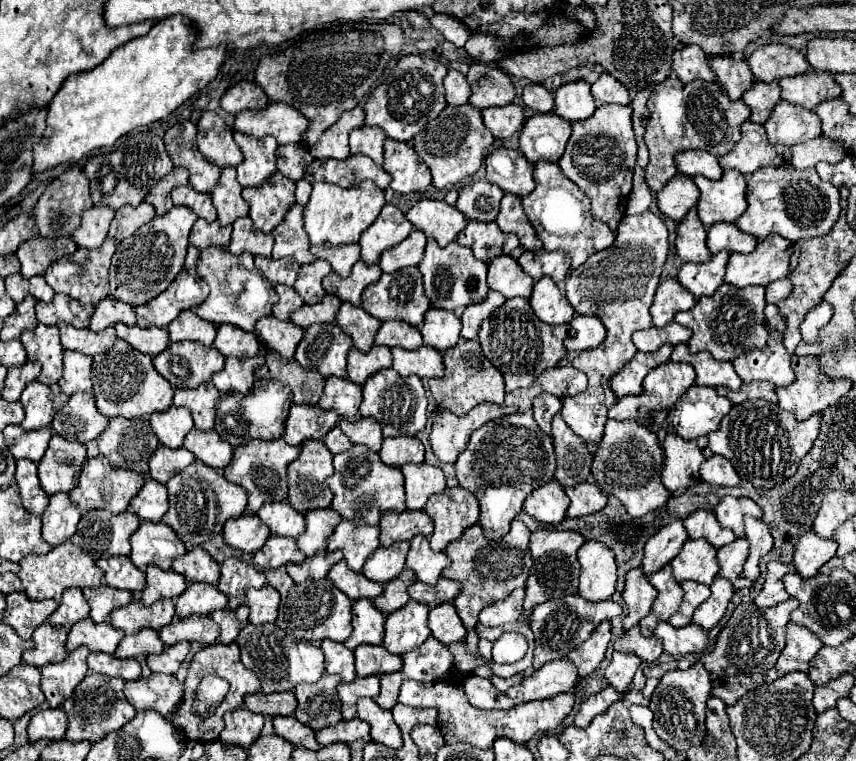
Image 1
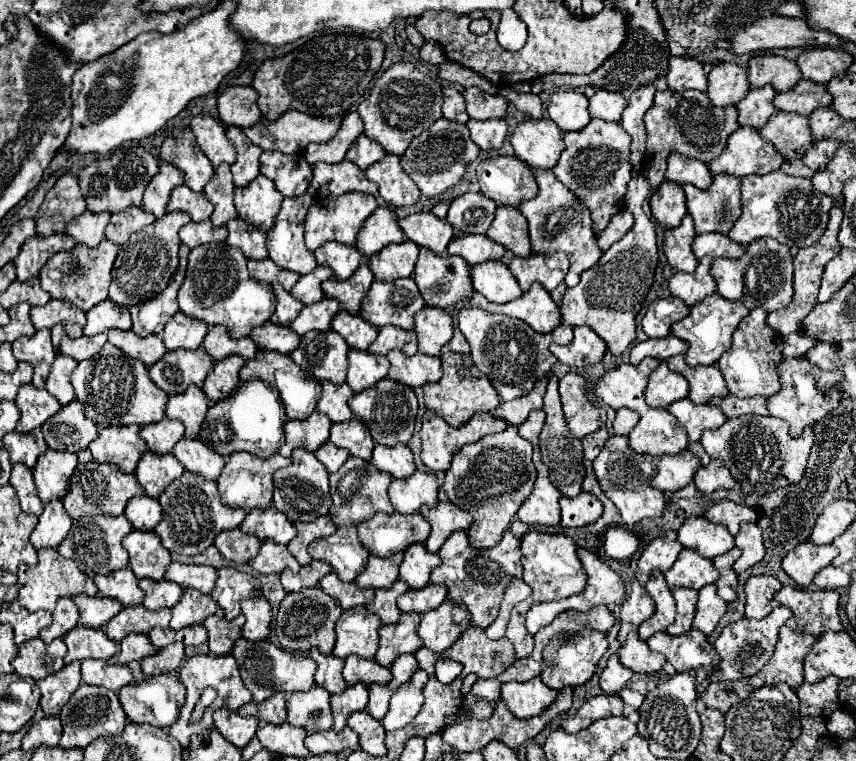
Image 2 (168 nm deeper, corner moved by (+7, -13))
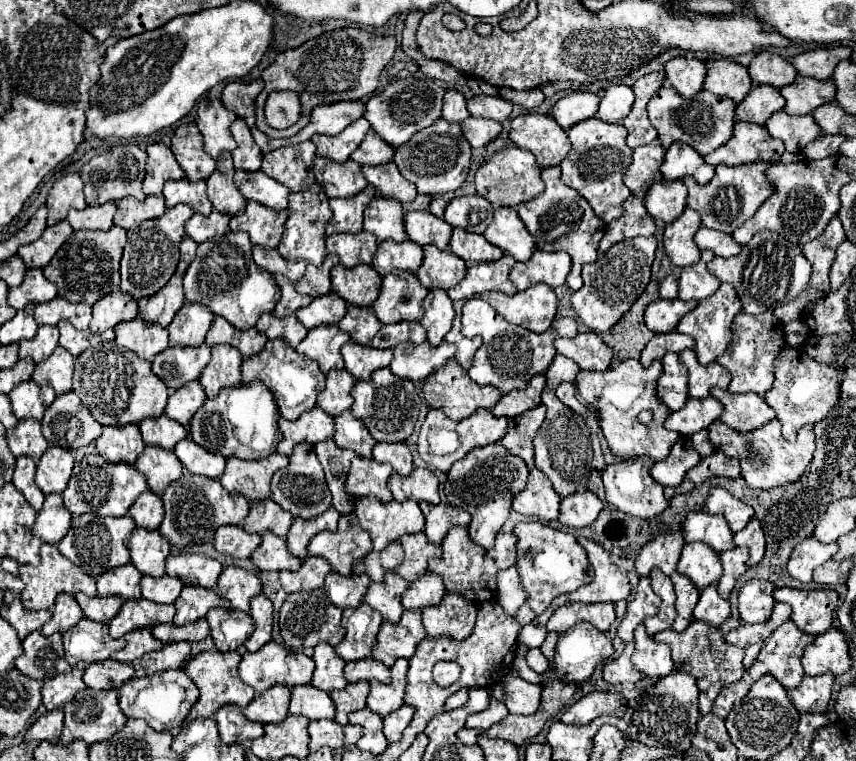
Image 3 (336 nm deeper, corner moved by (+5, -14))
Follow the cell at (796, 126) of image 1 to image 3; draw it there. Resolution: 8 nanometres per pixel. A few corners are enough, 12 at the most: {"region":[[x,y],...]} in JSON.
{"region":[[778,110],[766,122],[792,154],[820,136],[812,114]]}

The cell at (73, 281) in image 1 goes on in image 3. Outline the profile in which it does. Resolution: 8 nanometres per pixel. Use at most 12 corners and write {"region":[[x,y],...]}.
{"region":[[76,230],[44,268],[94,306],[120,284],[126,230]]}

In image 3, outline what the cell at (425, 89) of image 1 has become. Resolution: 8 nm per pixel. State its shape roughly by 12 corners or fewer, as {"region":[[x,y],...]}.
{"region":[[428,78],[394,80],[364,118],[390,146],[440,118],[444,92]]}

